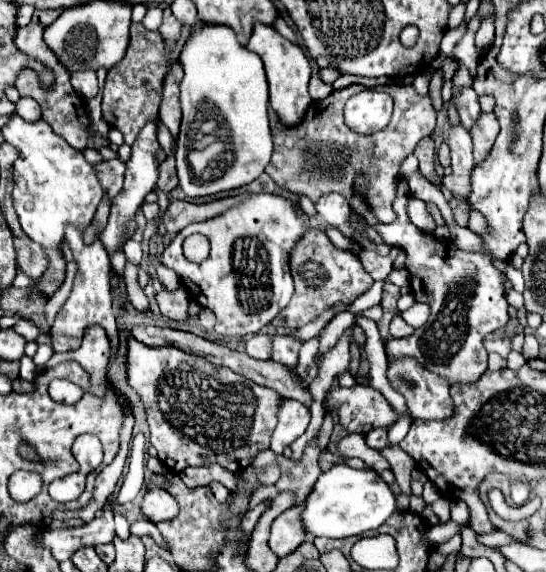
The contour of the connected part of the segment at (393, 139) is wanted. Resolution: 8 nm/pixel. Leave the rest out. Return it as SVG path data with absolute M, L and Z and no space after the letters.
M361 84L335 90L325 100L311 104L303 122L295 128L287 128L279 122L277 114L269 110L271 136L273 136L273 156L265 172L277 182L277 186L287 188L293 194L305 194L313 202L321 196L337 192L347 200L355 192L355 186L365 186L367 200L381 222L395 220L391 208L397 190L397 176L401 162L415 150L419 140L431 136L435 130L437 112L433 110L429 96L419 96L409 84L387 84L376 86L376 91L389 92L393 98L393 116L387 128L373 134L359 134L347 128L343 120L343 106L355 94L365 90Z

